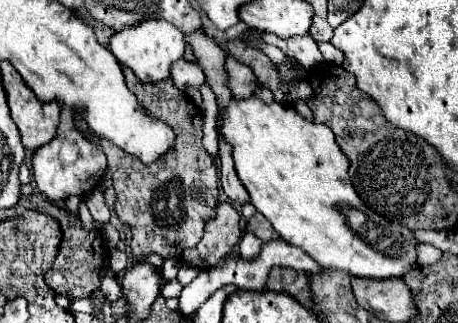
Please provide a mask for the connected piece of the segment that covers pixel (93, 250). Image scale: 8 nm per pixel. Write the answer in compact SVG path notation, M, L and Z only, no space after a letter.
M32 193L30 197L26 197L26 207L34 209L34 211L42 211L48 213L52 217L58 217L62 231L64 231L64 239L60 243L60 253L52 265L52 269L44 275L46 285L60 295L66 295L70 299L82 299L82 297L90 297L94 291L100 289L100 271L106 267L108 263L108 251L104 245L104 235L102 231L86 231L78 219L78 215L72 215L68 209L54 205L52 201L48 201L42 193Z

